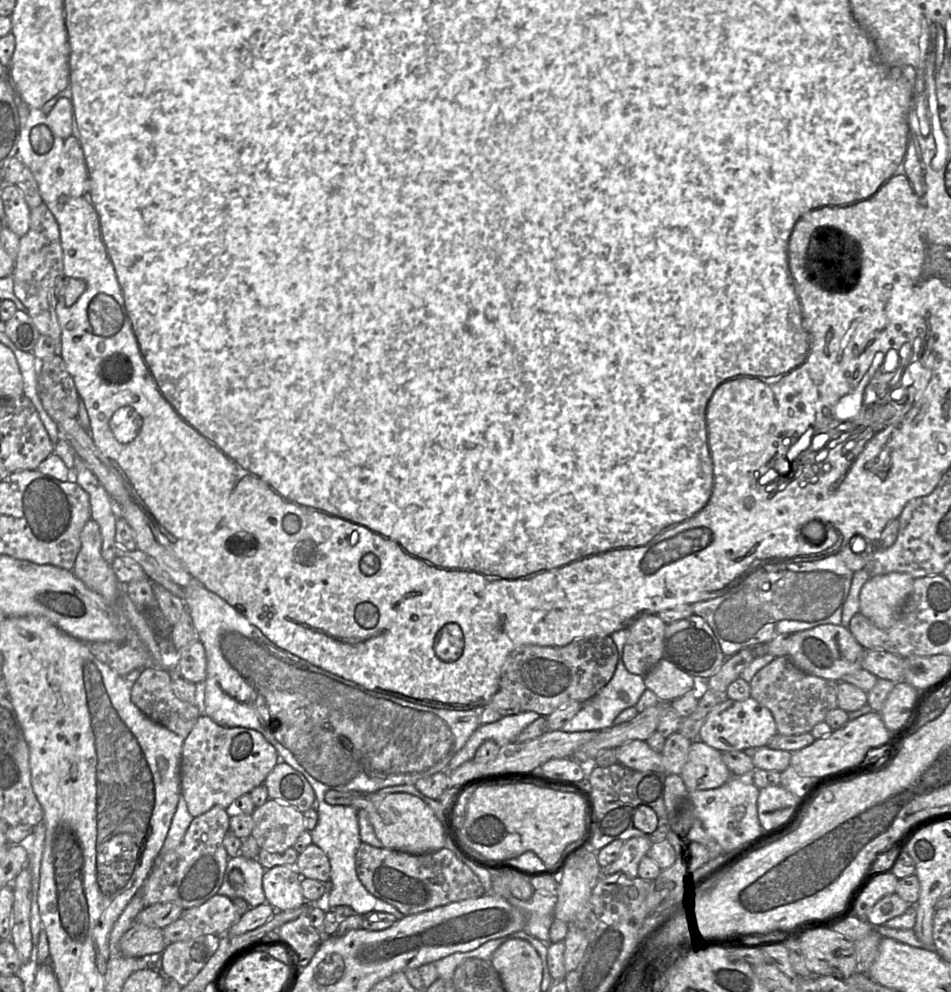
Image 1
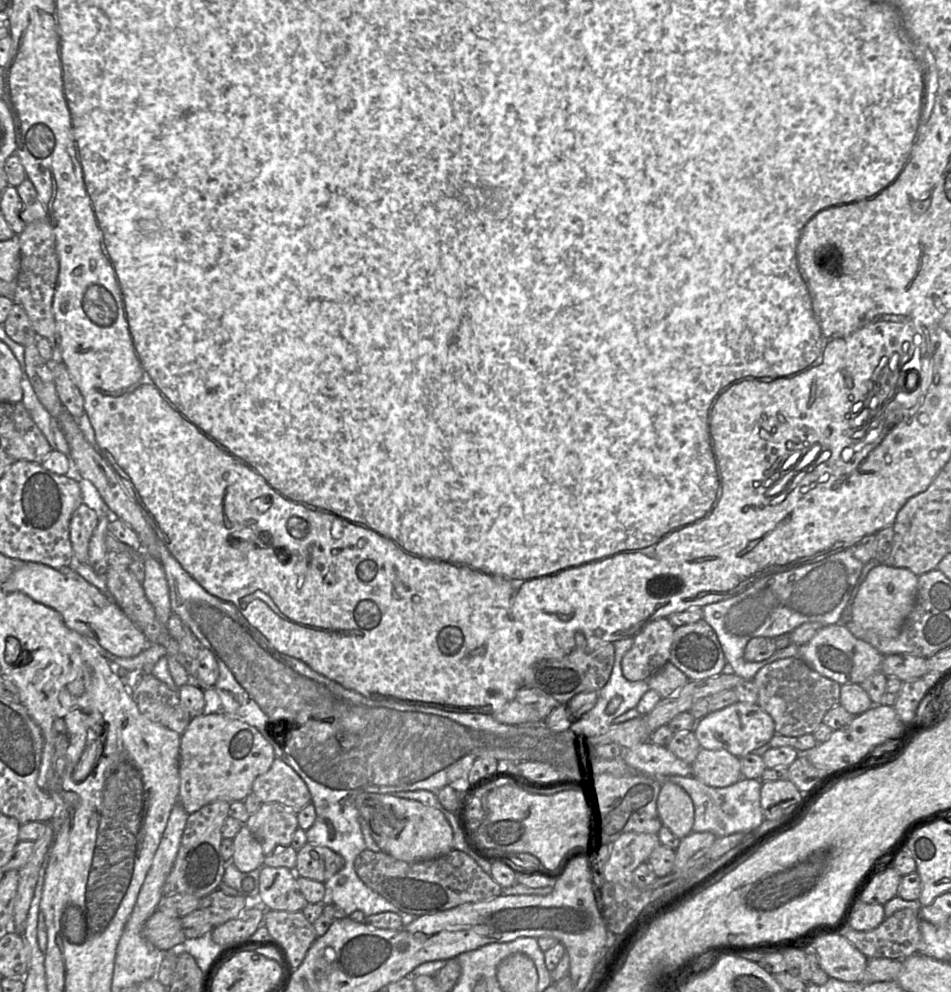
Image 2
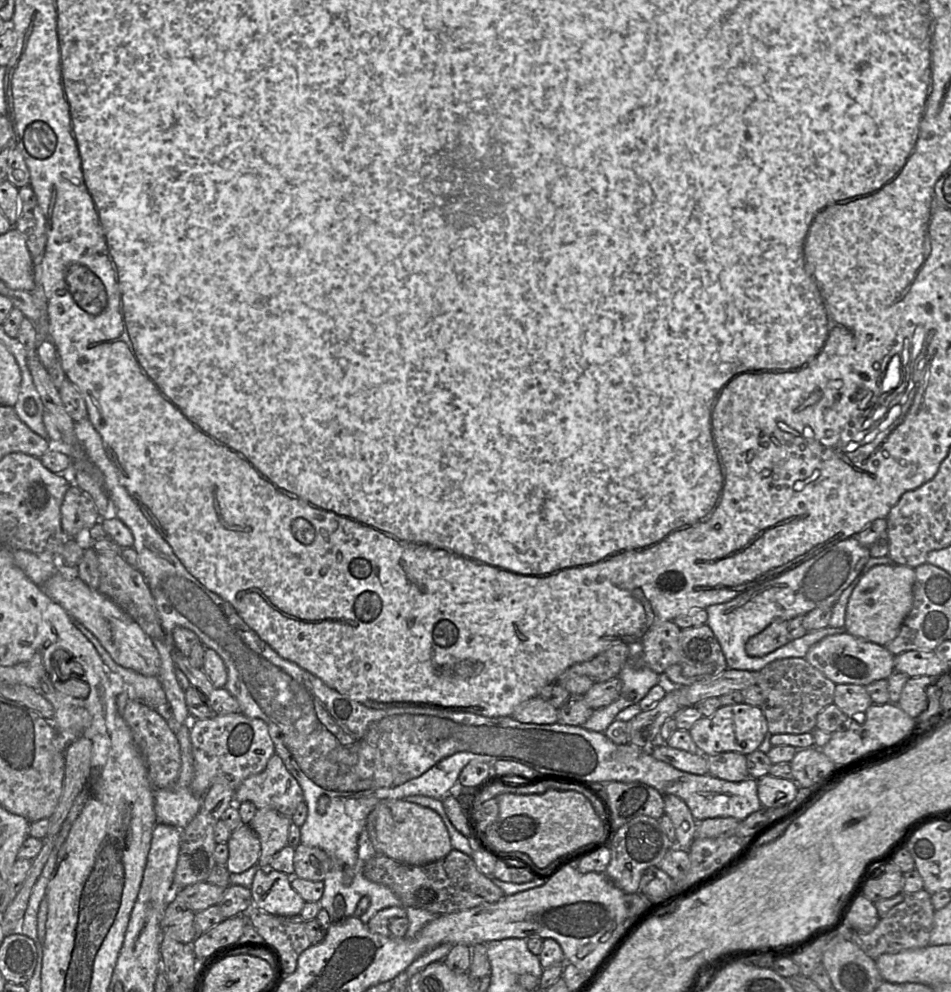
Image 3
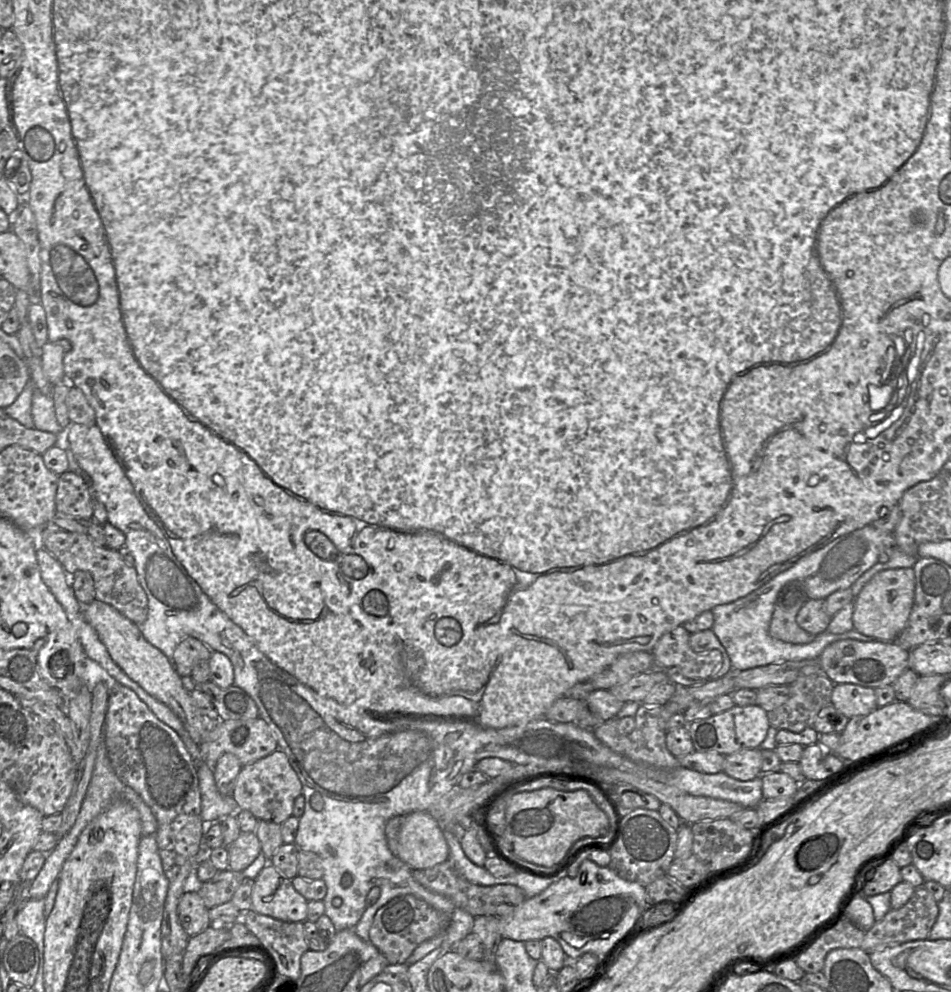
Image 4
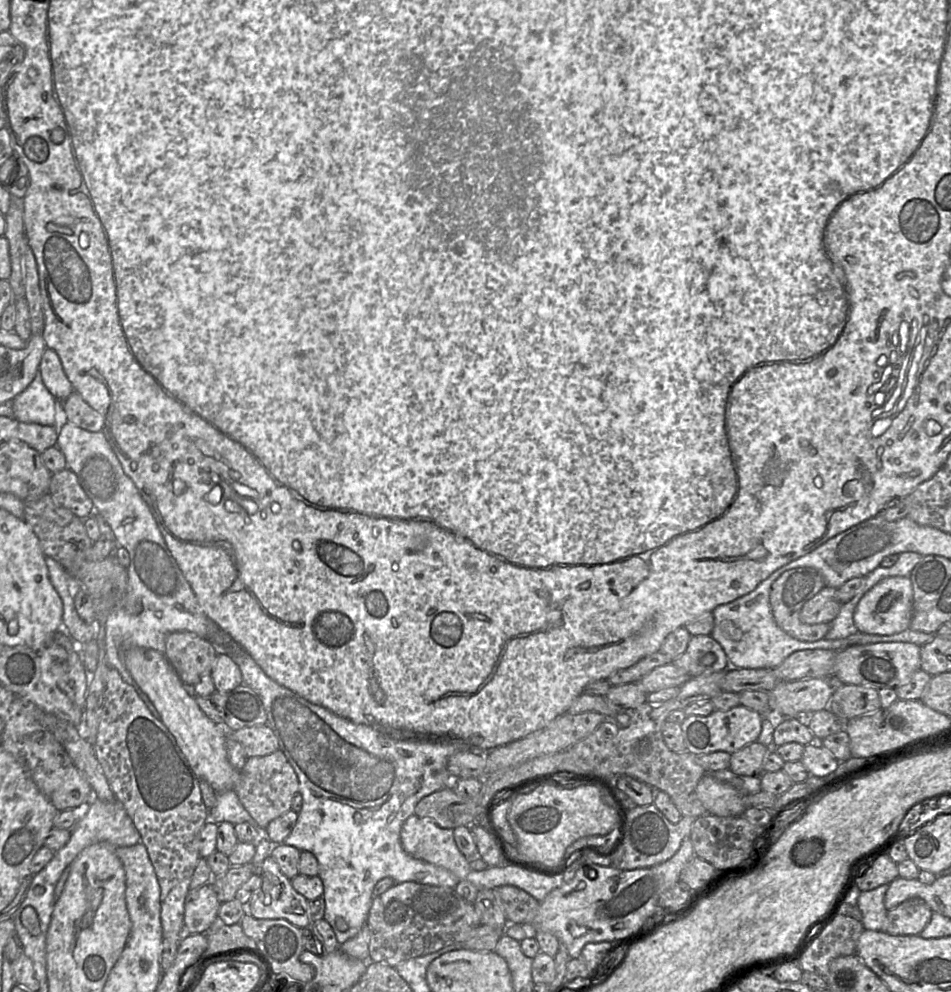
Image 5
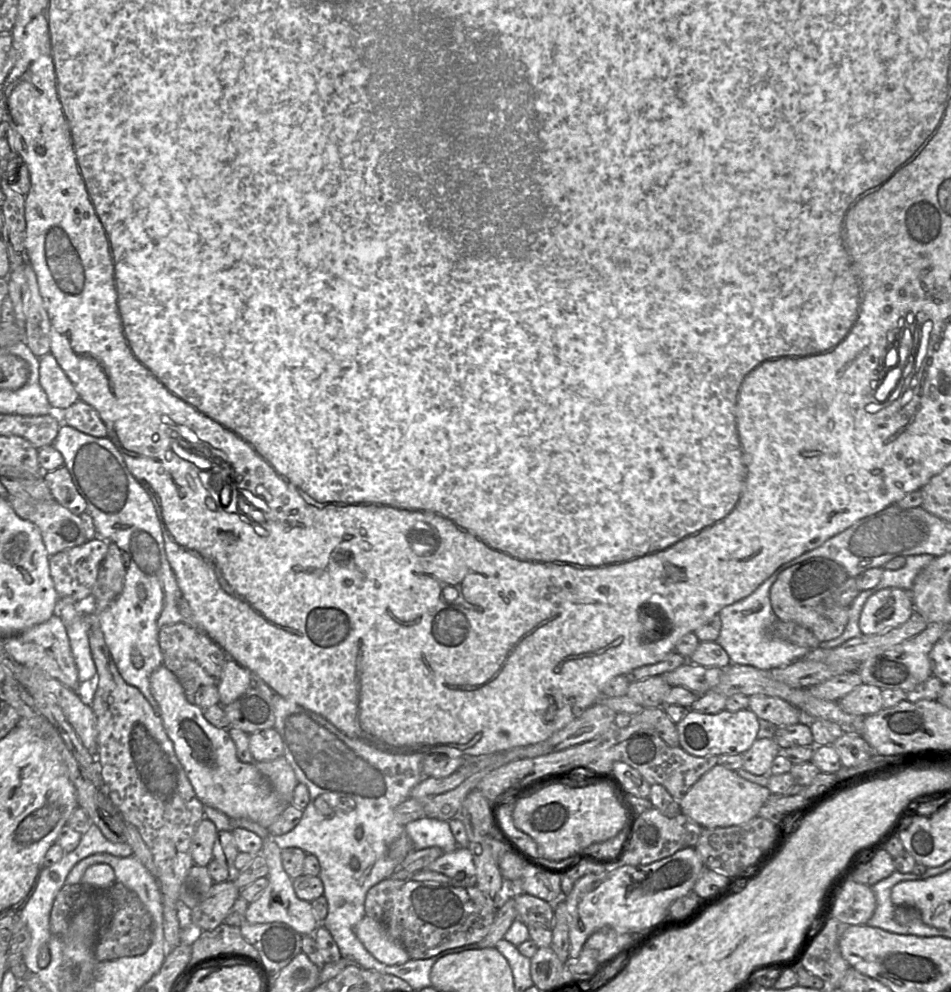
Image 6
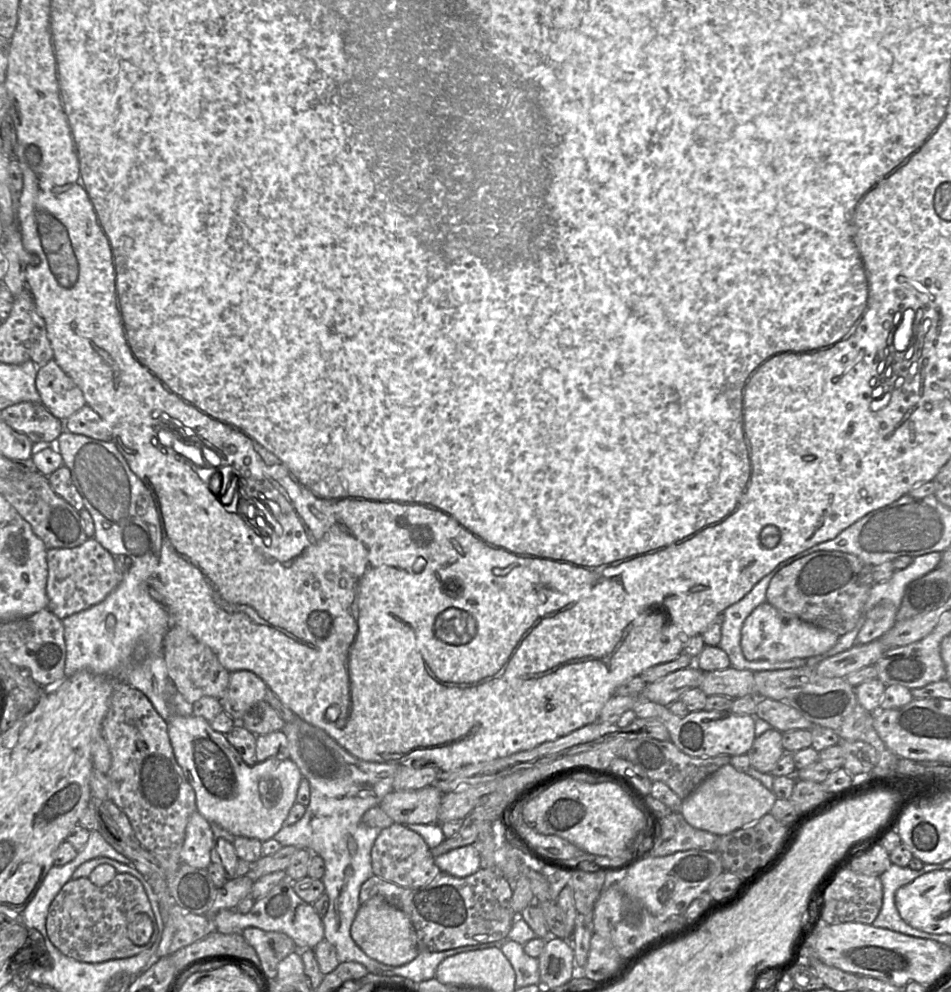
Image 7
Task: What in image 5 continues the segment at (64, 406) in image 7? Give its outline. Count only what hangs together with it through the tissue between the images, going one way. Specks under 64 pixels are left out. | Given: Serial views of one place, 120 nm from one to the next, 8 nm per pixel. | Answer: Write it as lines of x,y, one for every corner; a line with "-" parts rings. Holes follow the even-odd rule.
45,349
39,365
39,372
45,387
57,401
64,401
74,392
59,356
52,349

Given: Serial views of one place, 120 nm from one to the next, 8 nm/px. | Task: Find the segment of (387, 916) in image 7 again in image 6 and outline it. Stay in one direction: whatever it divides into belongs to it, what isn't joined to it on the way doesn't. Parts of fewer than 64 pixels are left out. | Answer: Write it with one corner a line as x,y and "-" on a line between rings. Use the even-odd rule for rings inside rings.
365,915
354,927
354,933
365,949
386,965
401,965
410,957
405,948
388,933
385,925

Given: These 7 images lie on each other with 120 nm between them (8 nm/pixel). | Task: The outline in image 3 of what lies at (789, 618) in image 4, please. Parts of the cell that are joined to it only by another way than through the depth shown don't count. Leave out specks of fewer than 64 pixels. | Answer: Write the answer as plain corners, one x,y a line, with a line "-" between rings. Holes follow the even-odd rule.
776,619
762,632
753,636
746,643
746,652
752,657
765,656
790,641
787,621

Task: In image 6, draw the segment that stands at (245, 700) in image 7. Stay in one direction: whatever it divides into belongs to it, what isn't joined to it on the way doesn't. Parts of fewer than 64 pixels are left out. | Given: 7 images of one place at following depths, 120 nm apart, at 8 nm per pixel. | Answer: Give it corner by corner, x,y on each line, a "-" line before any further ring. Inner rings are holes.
226,657
221,680
217,685
220,696
219,704
224,706
232,703
251,686
252,673
233,659

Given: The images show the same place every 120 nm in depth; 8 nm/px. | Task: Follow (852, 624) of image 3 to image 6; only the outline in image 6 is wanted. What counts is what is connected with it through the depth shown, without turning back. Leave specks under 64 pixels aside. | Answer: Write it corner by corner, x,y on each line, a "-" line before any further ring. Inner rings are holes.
895,587
884,588
865,602
859,628
864,635
884,634
904,624
913,612
911,591

